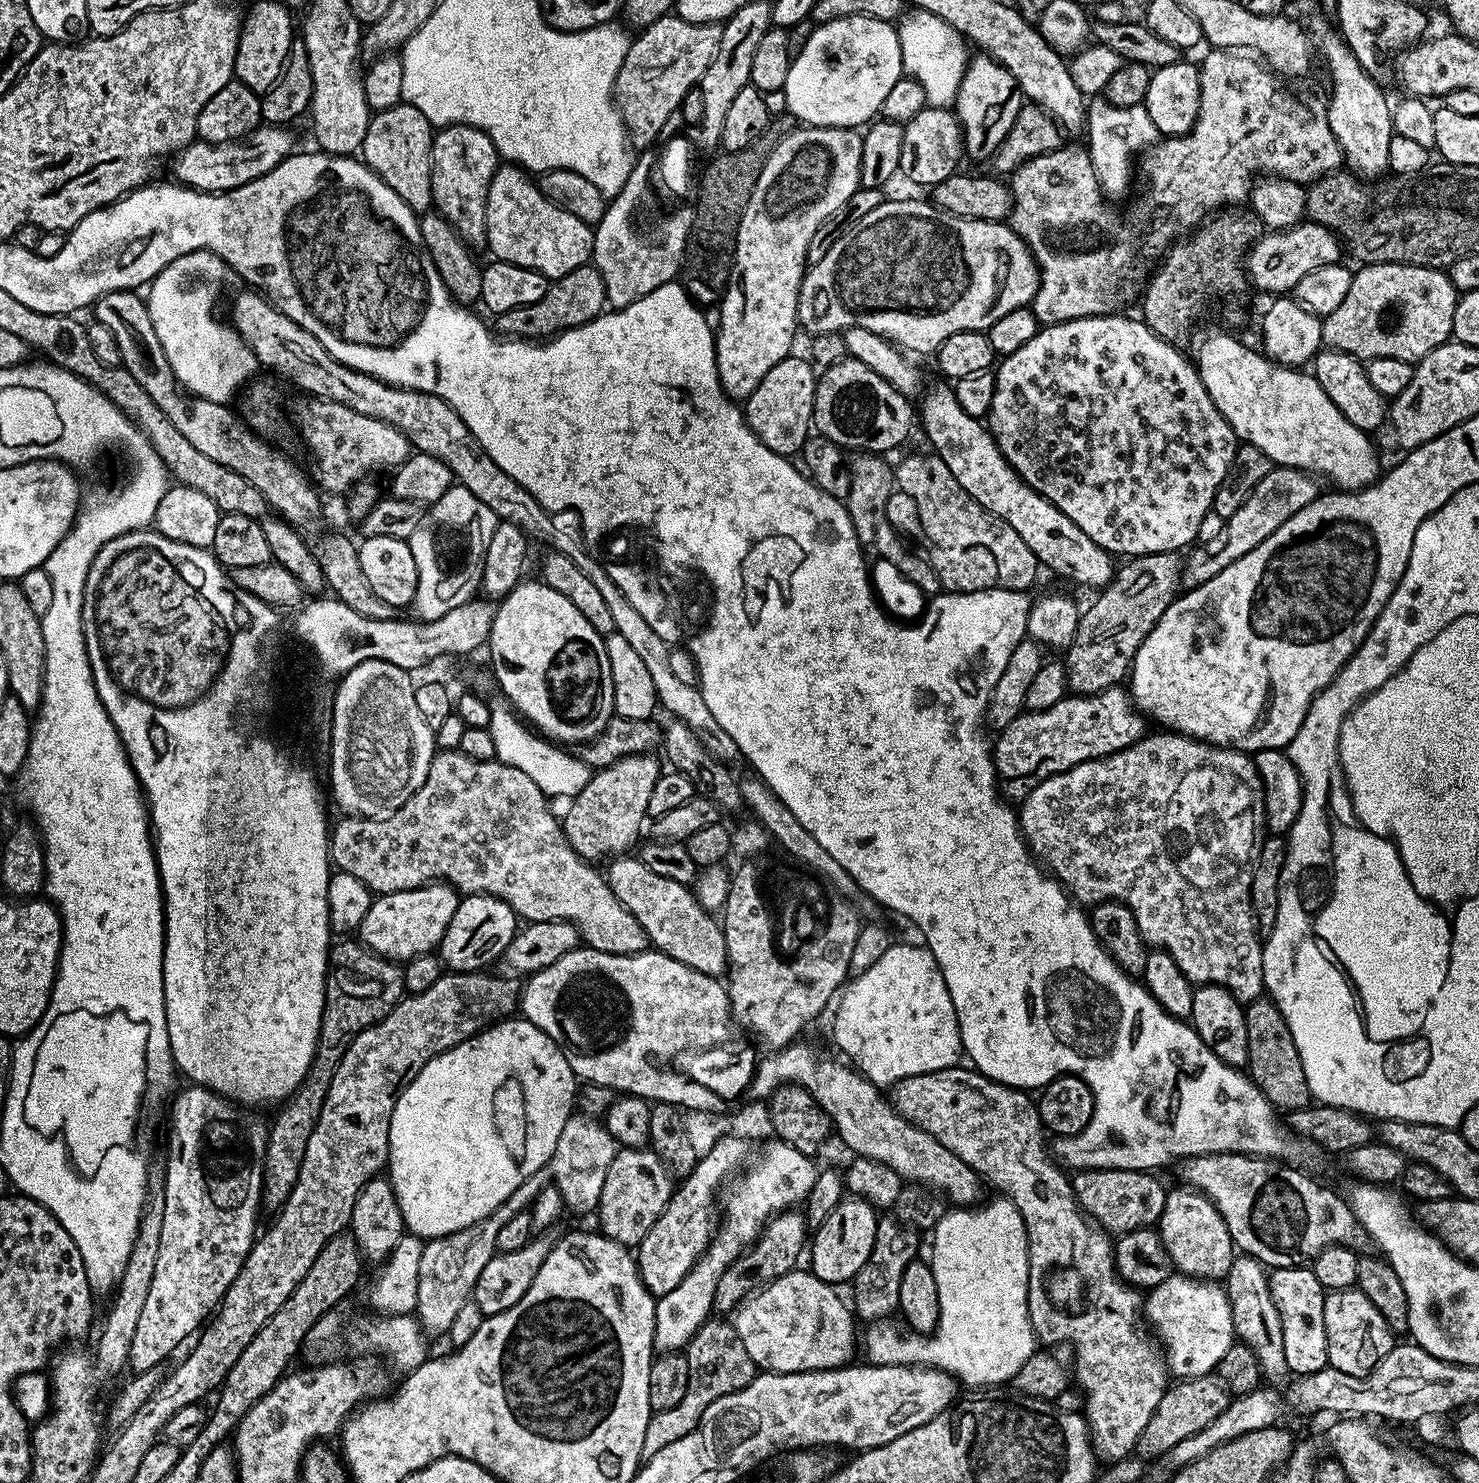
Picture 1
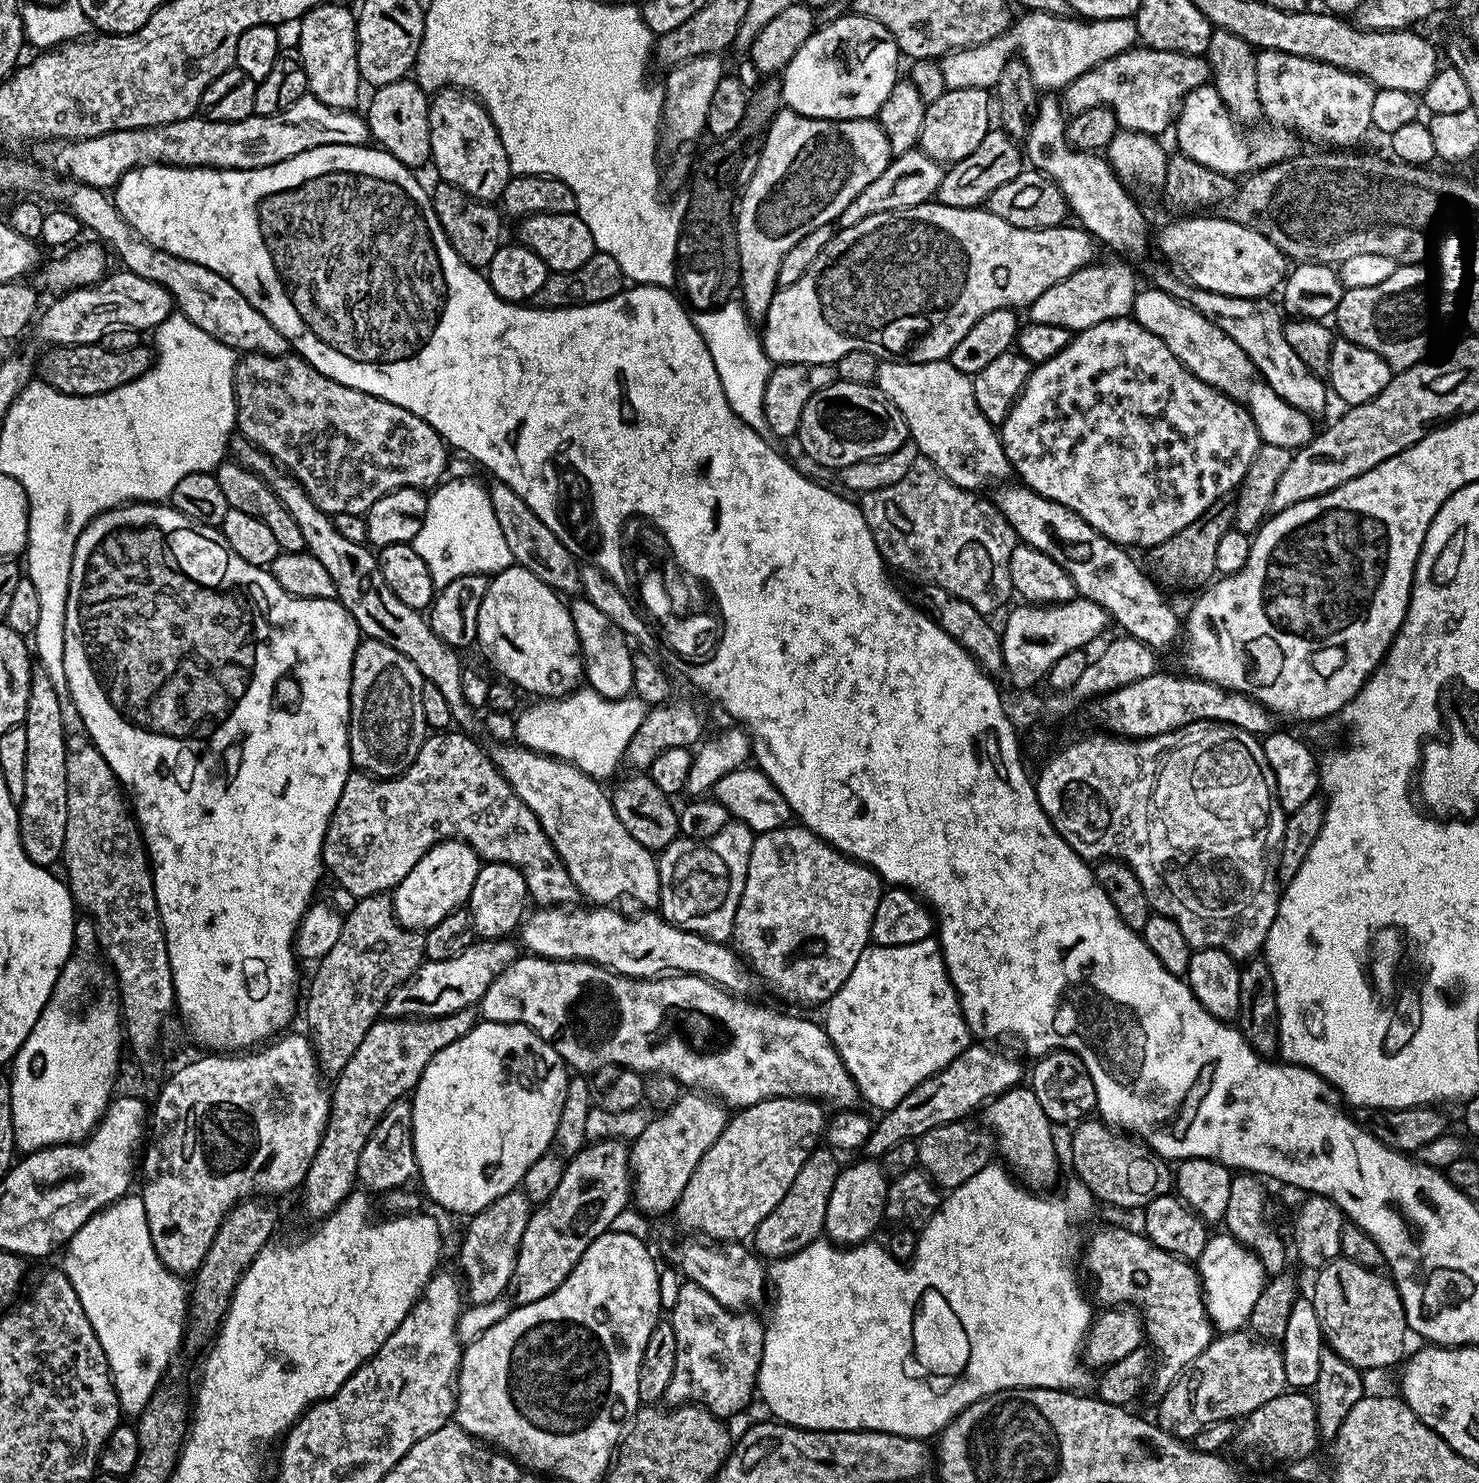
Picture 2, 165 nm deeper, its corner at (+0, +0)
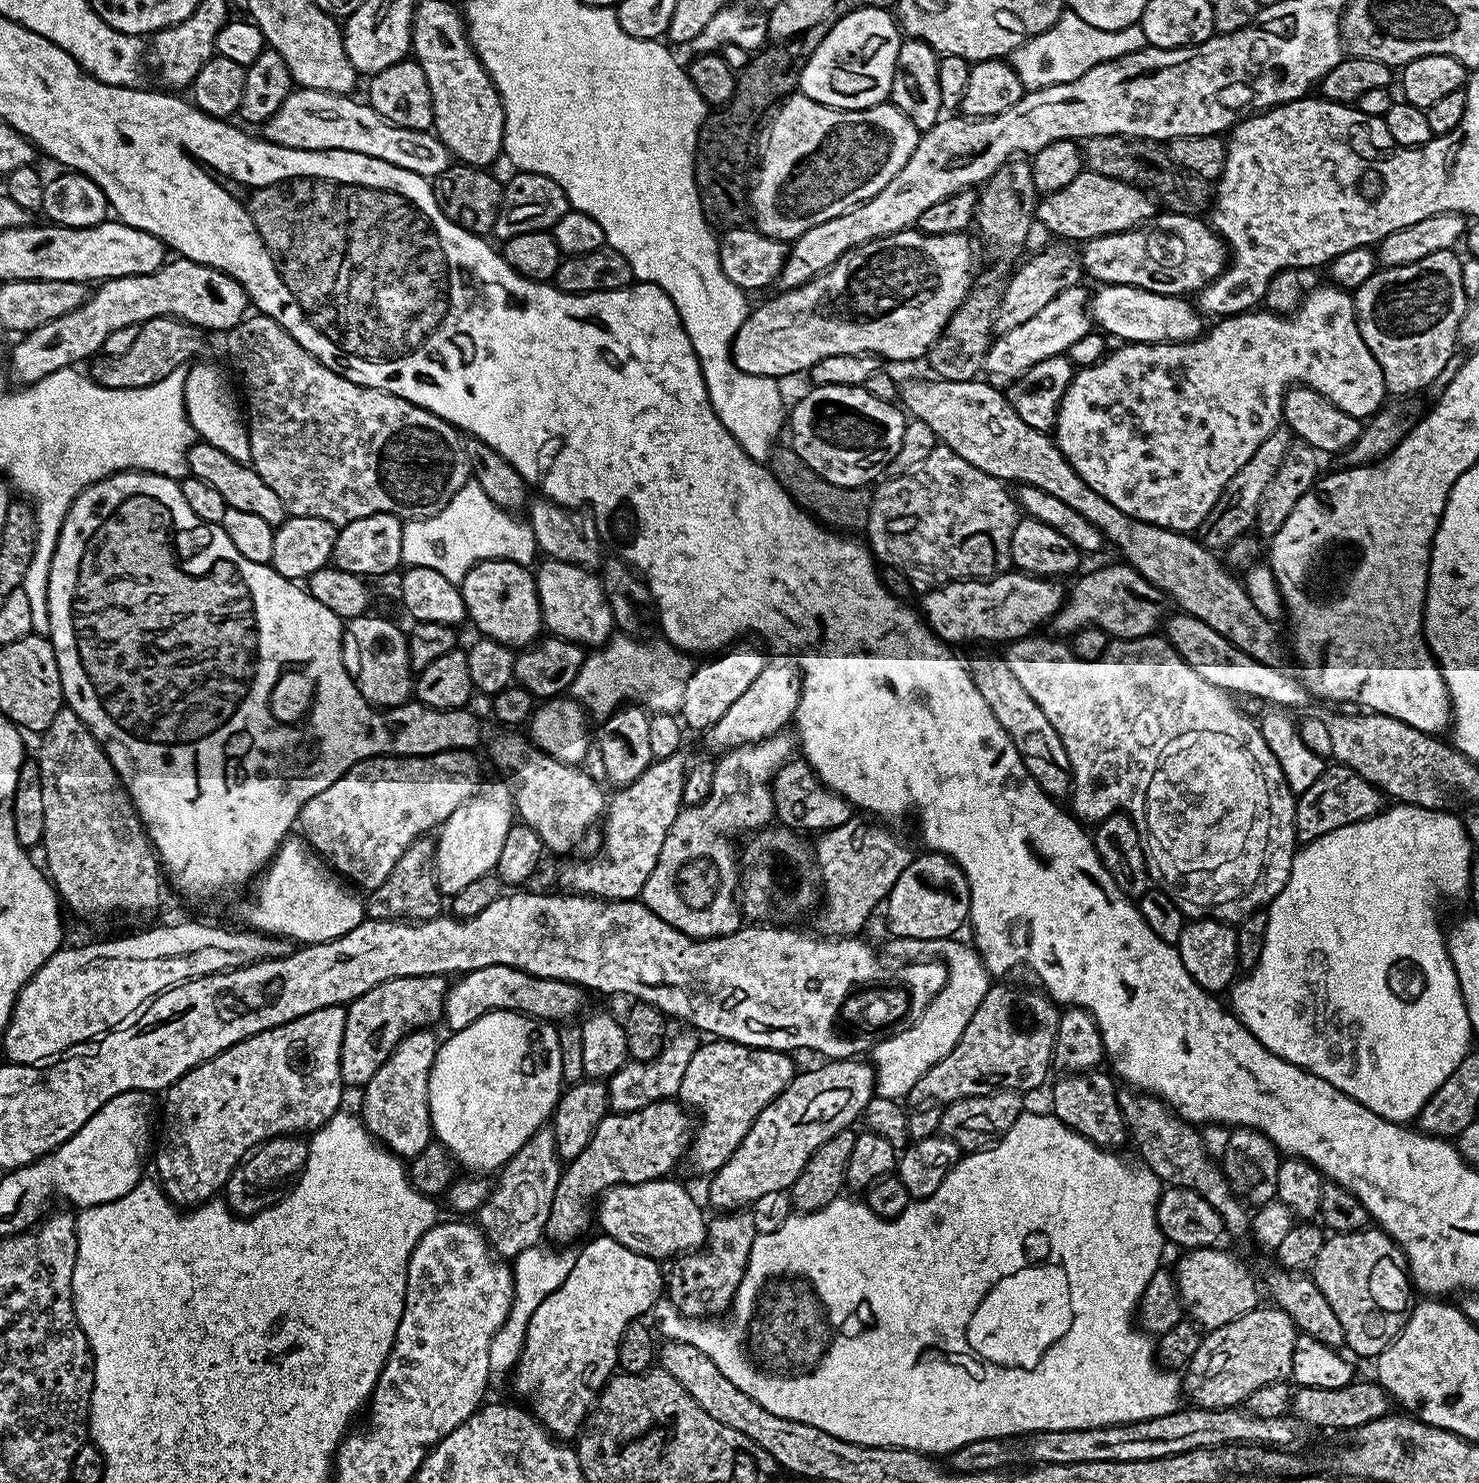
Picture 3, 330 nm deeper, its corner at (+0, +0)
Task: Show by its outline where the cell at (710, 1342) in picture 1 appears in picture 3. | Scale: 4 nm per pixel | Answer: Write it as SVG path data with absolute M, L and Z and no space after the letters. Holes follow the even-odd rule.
M728 1210L707 1221L708 1238L702 1250L681 1254L671 1261L672 1269L666 1272L666 1300L676 1307L675 1311L689 1318L708 1318L713 1314L723 1313L731 1309L732 1299L736 1297L738 1286L742 1282L742 1274L746 1274L746 1266L750 1258L750 1250L758 1235L756 1220L748 1210Z

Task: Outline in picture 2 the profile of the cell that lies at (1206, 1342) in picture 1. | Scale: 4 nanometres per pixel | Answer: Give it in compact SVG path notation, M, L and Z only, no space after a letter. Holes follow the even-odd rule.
M1212 1234L1206 1242L1206 1250L1202 1250L1200 1255L1198 1271L1204 1289L1204 1305L1213 1329L1220 1334L1241 1331L1247 1325L1254 1302L1258 1302L1258 1294L1262 1294L1266 1283L1264 1267L1256 1255L1233 1236Z

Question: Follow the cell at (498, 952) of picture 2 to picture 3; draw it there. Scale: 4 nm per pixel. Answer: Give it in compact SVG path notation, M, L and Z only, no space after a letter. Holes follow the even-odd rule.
M407 976L390 978L362 994L347 1005L346 1030L340 1047L340 1077L345 1085L363 1086L390 1058L402 1037L410 1030L424 1030L444 1015L444 999L448 997L448 976Z

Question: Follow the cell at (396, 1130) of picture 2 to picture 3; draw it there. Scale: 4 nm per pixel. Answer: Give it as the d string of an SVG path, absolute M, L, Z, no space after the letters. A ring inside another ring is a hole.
M412 1030L401 1038L398 1046L382 1062L378 1074L363 1085L364 1101L359 1115L368 1128L368 1133L384 1147L401 1158L422 1154L426 1146L433 1143L432 1119L428 1105L428 1083L430 1070L434 1066L438 1039L432 1030Z

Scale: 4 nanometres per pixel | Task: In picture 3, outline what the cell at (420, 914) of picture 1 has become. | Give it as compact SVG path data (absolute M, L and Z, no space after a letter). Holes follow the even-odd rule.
M485 783L480 791L467 800L446 822L440 825L435 837L436 884L445 897L451 898L463 890L469 882L489 875L502 854L502 842L506 839L506 830L514 823L514 801L511 787L504 784Z

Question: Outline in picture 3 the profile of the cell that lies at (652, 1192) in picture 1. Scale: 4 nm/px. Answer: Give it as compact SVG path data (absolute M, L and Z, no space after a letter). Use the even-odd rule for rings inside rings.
M713 1039L712 1044L701 1043L697 1047L694 1058L690 1058L690 1066L686 1066L686 1075L682 1077L682 1086L680 1087L680 1095L678 1097L679 1103L683 1104L685 1108L694 1110L695 1115L698 1117L698 1123L695 1125L692 1142L688 1146L686 1153L686 1161L696 1172L701 1172L704 1178L711 1177L712 1173L716 1172L721 1166L730 1158L730 1154L734 1154L734 1150L738 1150L738 1146L742 1142L742 1138L746 1138L746 1130L750 1130L750 1126L754 1122L754 1118L758 1118L758 1114L762 1110L766 1110L766 1106L770 1106L770 1102L774 1102L774 1098L778 1098L778 1094L782 1094L782 1090L786 1090L786 1086L791 1082L793 1076L796 1075L798 1068L797 1065L792 1065L793 1057L787 1052L775 1052L769 1048L748 1048L744 1044L735 1044L729 1040Z

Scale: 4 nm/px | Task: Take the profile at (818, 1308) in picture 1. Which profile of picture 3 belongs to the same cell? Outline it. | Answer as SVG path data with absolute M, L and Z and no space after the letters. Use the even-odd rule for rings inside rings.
M672 1179L647 1180L641 1184L619 1184L607 1188L594 1208L595 1223L600 1223L599 1231L657 1262L703 1249L708 1238L706 1215L696 1205L695 1198Z

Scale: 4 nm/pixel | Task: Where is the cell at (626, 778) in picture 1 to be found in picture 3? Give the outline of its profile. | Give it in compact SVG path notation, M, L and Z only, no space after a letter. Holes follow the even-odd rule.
M735 648L721 651L705 659L708 660L705 664L697 663L693 667L690 678L686 682L686 694L682 694L682 706L679 710L683 723L689 729L692 727L706 730L714 726L714 722L718 722L718 718L722 718L722 714L730 710L732 703L754 683L754 678L762 674L766 656L756 648Z

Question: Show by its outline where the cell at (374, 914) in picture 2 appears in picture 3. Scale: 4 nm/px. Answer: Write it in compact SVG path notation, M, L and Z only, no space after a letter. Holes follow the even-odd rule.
M428 836L416 839L402 854L386 882L367 893L364 900L365 915L371 920L408 919L415 923L440 916L444 910L444 898L436 884L435 860L435 841Z

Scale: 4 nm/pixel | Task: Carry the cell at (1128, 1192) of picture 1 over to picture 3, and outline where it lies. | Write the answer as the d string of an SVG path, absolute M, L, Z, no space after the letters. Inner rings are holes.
M1107 1071L1073 1072L1059 1079L1052 1088L1051 1115L1099 1148L1120 1150L1124 1143L1129 1143L1128 1124L1118 1102L1118 1084Z

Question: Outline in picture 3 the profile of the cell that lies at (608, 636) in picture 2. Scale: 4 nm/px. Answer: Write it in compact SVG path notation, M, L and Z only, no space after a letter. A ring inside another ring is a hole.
M544 558L539 564L540 569L535 569L534 575L543 627L547 631L549 628L548 632L553 637L587 646L592 650L607 644L614 635L614 625L601 577L595 571L561 560Z

